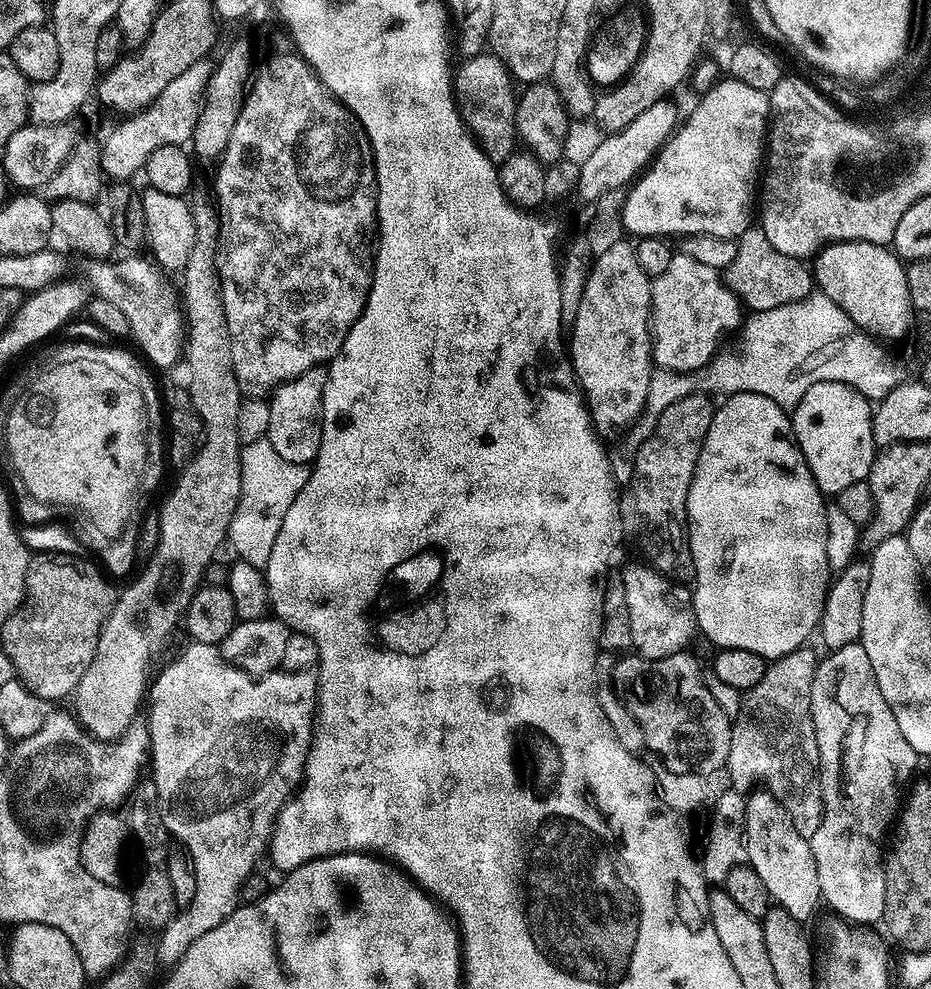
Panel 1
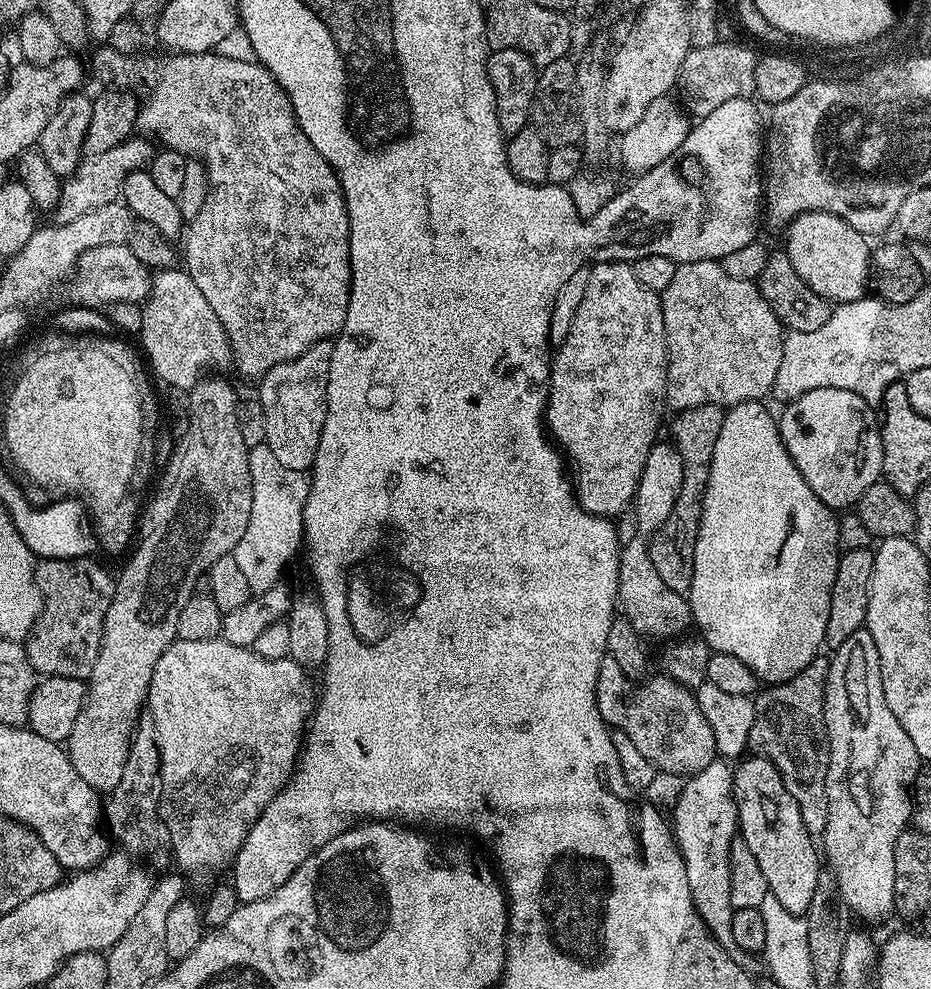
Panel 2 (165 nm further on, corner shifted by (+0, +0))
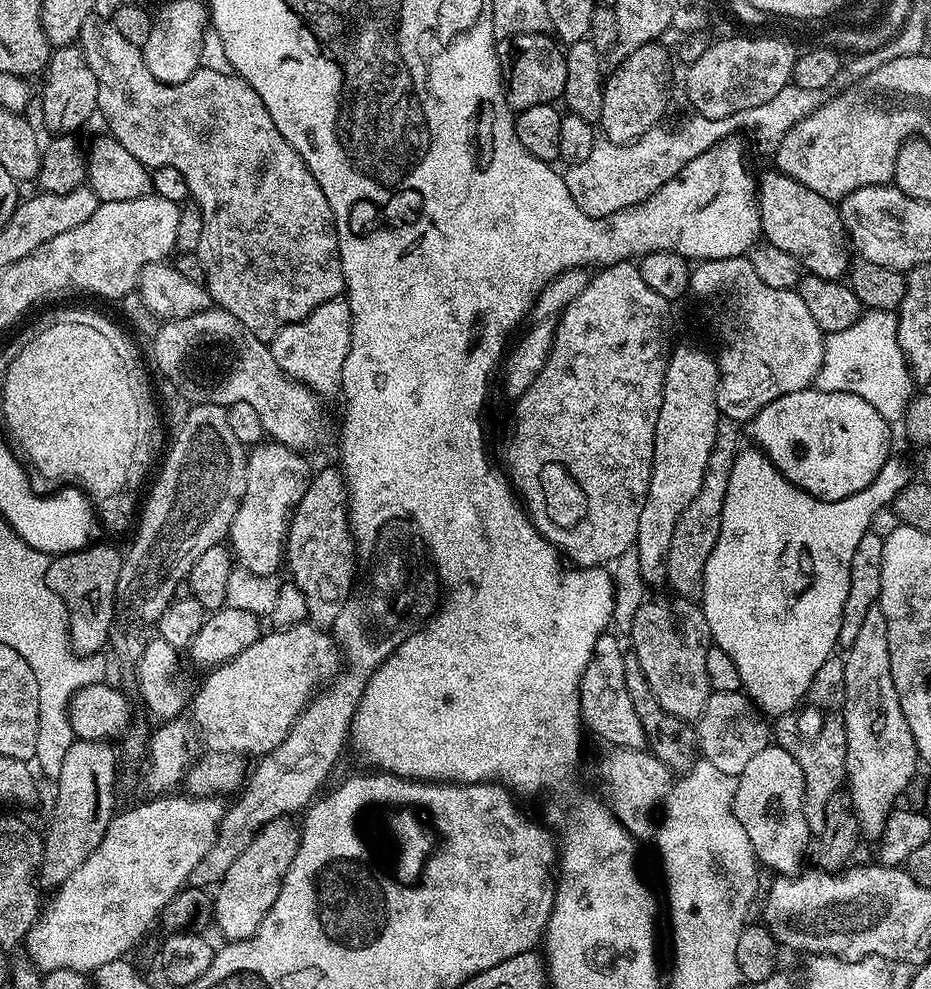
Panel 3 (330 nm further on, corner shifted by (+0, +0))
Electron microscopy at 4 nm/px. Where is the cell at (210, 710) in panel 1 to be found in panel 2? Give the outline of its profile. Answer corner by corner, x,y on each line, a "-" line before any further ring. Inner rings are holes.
179,638
173,640
172,645
167,648
162,654
162,658
158,658
158,666
154,666
154,674
150,678
150,686
148,687
148,699
146,701
147,715
152,717
154,722
154,730
156,731
156,741
158,742
158,750
160,751
160,769
162,770
162,794
160,795
160,818
165,830
168,832
168,842
170,845
170,852
176,855
176,864
185,873
188,872
208,872
211,868
227,869
235,860
238,850
242,846
242,842
246,842
246,834
254,826
254,822
266,810
266,806
270,806
270,802
276,797
285,786
288,785
289,780
292,779
292,773
296,771
299,756
302,751
302,741
306,736
306,725
309,723
310,717
314,711
314,692
312,696
312,680
309,673
298,662
292,659
286,660
267,660
257,654
252,648
243,648
242,646
234,646
230,642
226,642
223,638
215,640
203,640
202,642
190,642
189,640
181,640

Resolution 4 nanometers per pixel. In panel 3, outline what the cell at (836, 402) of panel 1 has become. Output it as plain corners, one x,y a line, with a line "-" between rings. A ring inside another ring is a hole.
809,386
791,392
789,396
778,398
770,402
751,421
752,436
761,452
769,456
772,465
791,482
797,484
803,492
809,492
820,500
841,500
850,494
858,494
882,470
882,466
888,460
888,421
870,406
858,394
849,392
819,392
815,386

